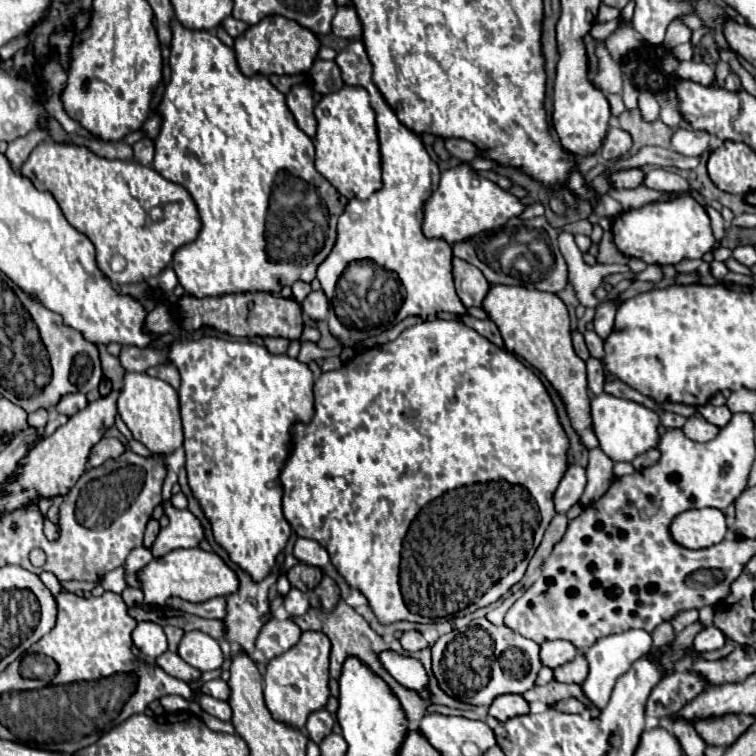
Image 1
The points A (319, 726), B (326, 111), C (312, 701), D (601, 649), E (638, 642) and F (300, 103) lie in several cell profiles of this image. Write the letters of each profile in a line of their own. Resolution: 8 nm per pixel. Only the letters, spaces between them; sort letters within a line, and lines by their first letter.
A
B
C
D E
F

